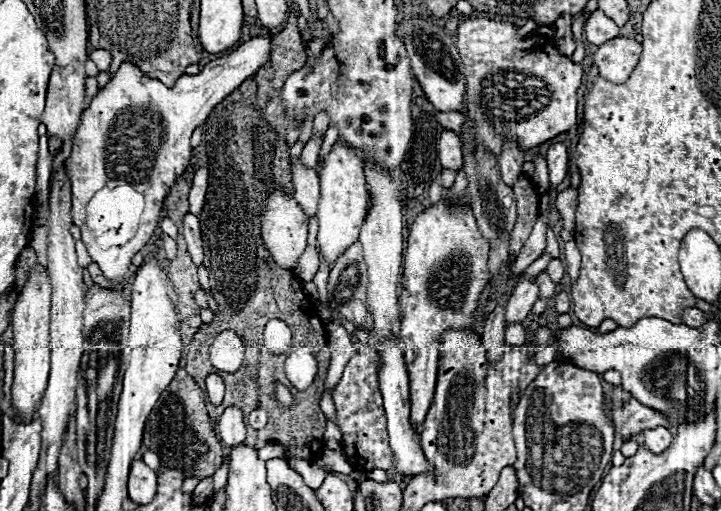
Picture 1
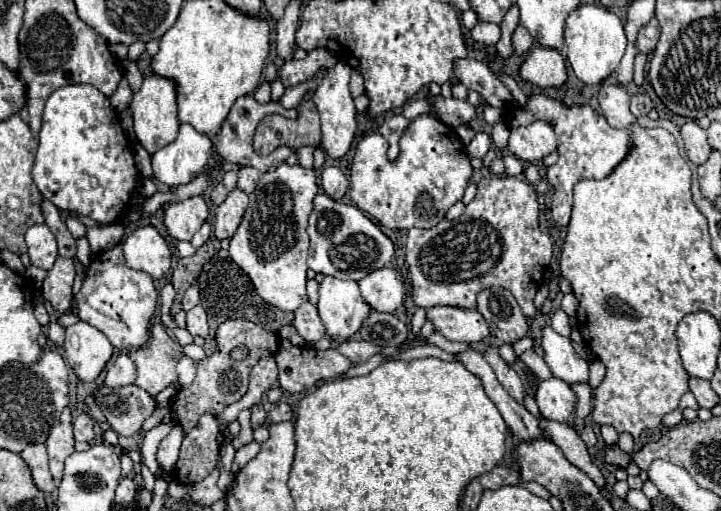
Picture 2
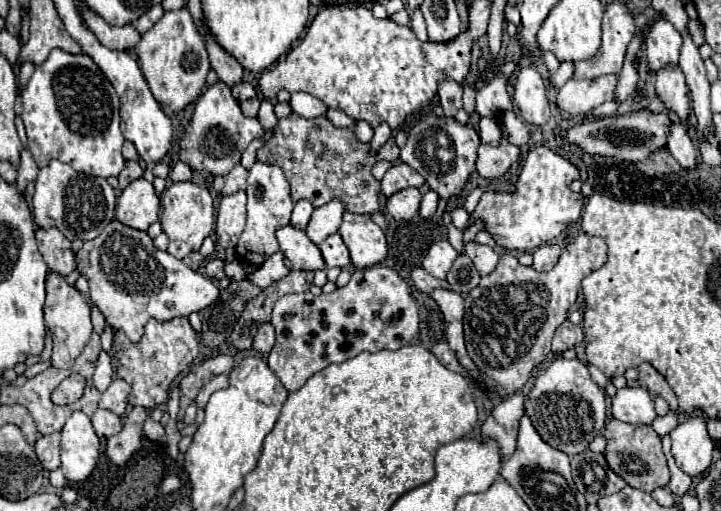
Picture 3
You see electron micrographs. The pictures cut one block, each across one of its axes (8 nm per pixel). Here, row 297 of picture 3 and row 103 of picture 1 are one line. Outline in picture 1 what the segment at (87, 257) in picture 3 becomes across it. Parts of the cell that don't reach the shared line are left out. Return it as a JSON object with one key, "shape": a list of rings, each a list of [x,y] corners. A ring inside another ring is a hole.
{"shape":[[[270,34],[256,36],[238,46],[234,52],[208,62],[200,74],[180,76],[170,90],[160,80],[148,78],[132,62],[126,62],[118,68],[110,82],[98,90],[90,106],[82,112],[72,154],[66,160],[72,182],[72,220],[80,226],[82,240],[92,260],[100,266],[108,280],[116,280],[120,284],[114,290],[122,290],[122,280],[132,264],[132,256],[148,244],[158,226],[170,186],[174,186],[190,164],[192,130],[204,124],[216,104],[220,104],[270,58],[270,44]],[[112,180],[122,180],[142,194],[144,210],[136,230],[120,230],[118,234],[104,236],[100,232],[92,232],[88,226],[86,204],[98,190],[110,186]]]}

